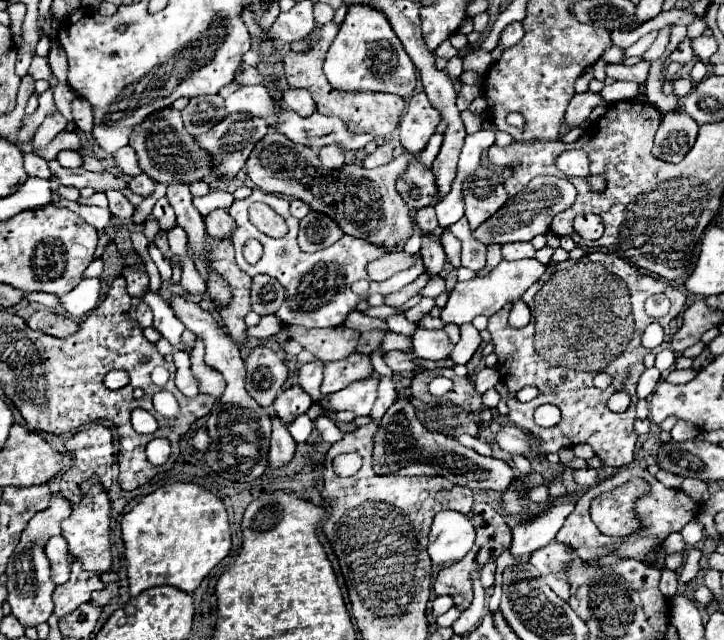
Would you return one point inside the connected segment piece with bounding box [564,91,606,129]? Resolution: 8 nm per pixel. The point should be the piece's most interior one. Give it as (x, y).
(581, 105)

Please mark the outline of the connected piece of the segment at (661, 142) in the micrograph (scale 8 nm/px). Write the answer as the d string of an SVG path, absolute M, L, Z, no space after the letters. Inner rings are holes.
M684 111L664 113L660 129L656 133L652 155L668 163L680 163L692 149L696 135L698 125Z

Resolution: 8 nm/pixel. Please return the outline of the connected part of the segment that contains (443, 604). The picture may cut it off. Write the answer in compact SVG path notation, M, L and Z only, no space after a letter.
M444 595L444 597L436 597L434 603L432 603L432 615L434 615L434 617L444 615L452 605L454 605L454 603L452 603L452 597L448 597L448 595Z

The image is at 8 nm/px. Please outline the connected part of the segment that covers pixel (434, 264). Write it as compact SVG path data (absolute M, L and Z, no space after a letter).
M422 235L422 255L424 255L424 265L426 273L430 277L438 275L446 263L446 253L438 241L434 241L430 235Z

